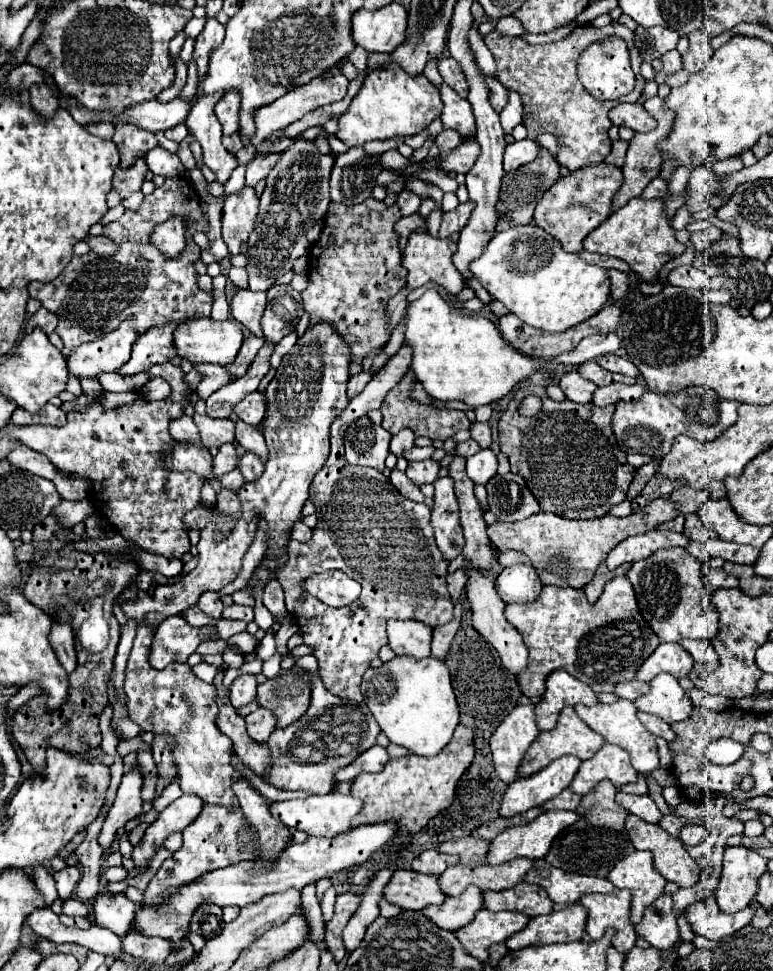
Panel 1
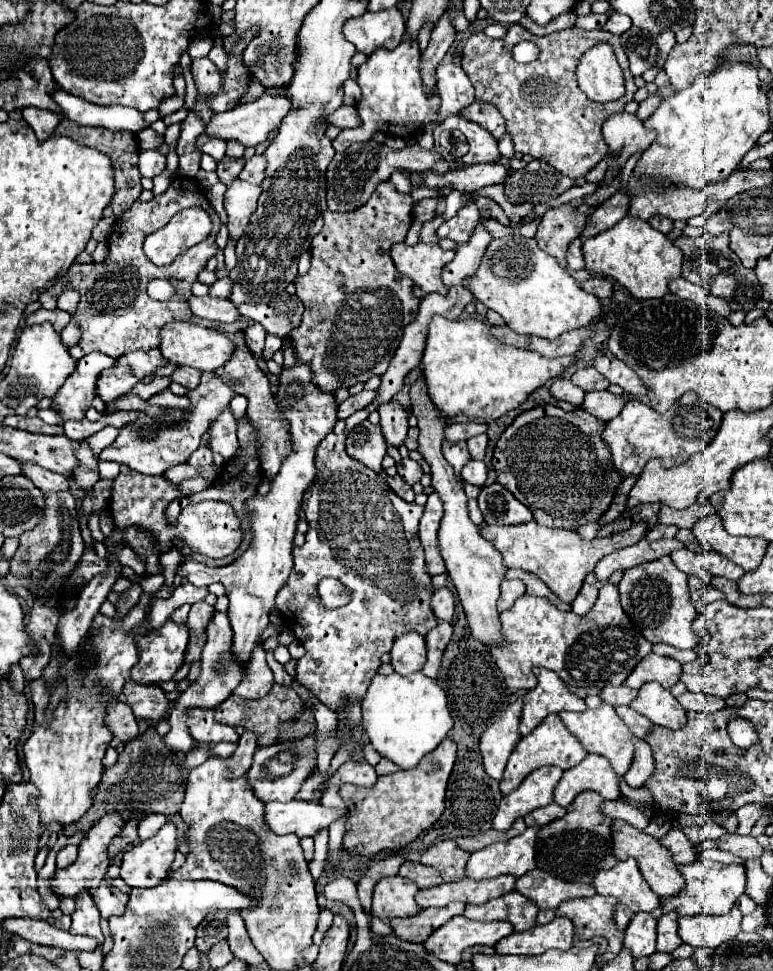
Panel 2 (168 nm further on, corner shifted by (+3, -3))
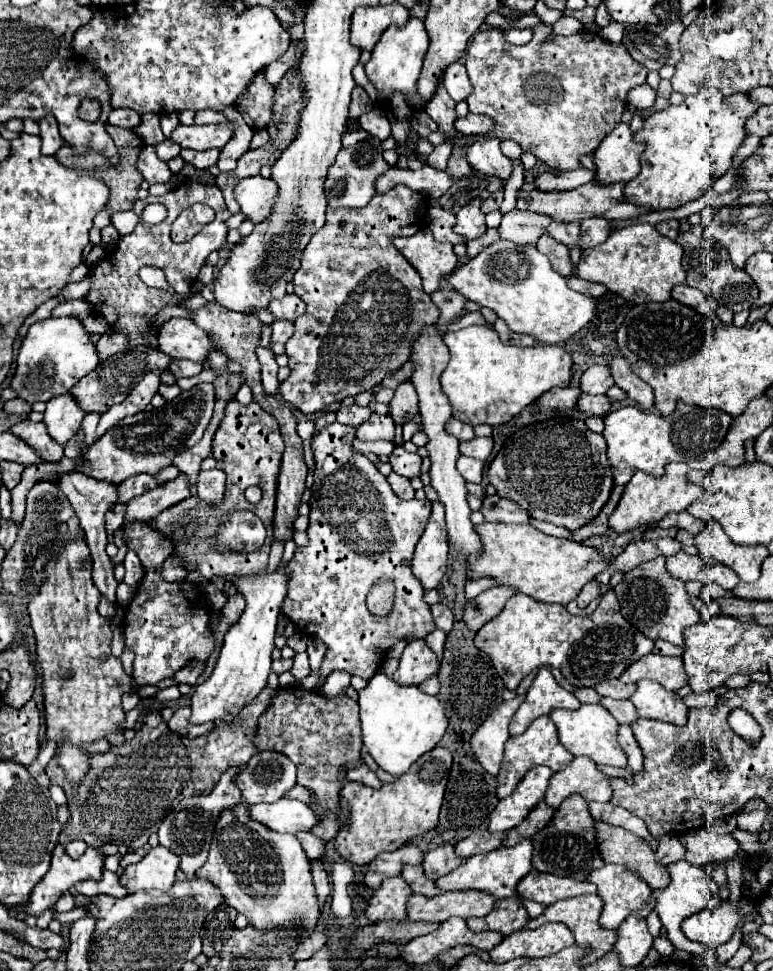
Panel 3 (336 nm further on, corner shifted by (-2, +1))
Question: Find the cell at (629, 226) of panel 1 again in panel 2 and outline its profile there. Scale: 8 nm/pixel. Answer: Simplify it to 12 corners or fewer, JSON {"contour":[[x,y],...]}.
{"contour":[[625,216],[583,240],[585,270],[633,298],[665,296],[681,250]]}

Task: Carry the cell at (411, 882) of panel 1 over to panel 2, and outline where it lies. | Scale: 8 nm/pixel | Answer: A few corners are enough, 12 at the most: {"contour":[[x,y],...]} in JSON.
{"contour":[[403,876],[381,878],[371,916],[405,918],[421,908],[417,884]]}

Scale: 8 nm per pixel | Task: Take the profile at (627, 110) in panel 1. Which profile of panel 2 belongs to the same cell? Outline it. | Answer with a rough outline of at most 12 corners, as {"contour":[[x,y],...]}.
{"contour":[[635,114],[605,120],[603,138],[621,170],[629,156],[653,144],[655,134]]}

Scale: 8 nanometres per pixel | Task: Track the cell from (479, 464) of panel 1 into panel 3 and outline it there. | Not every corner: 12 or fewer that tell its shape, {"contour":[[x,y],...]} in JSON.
{"contour":[[458,458],[458,470],[466,482],[480,484],[484,462]]}

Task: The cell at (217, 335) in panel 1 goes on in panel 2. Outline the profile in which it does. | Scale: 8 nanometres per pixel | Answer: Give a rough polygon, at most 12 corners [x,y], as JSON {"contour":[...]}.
{"contour":[[193,322],[161,328],[171,364],[209,372],[231,358],[225,334]]}

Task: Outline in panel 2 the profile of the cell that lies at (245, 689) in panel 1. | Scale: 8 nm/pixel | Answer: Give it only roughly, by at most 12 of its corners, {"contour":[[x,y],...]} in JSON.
{"contour":[[255,648],[245,680],[235,688],[243,698],[261,698],[273,686],[263,648]]}

